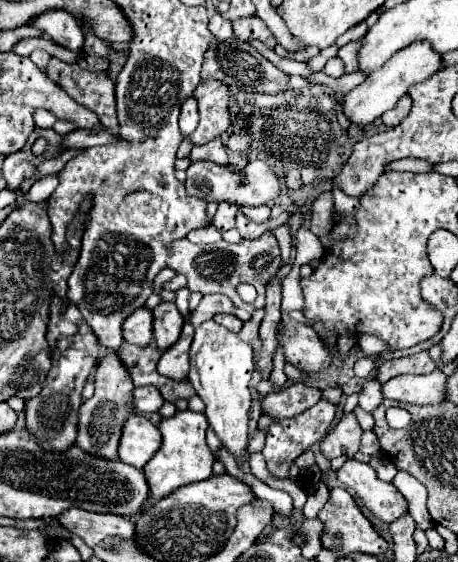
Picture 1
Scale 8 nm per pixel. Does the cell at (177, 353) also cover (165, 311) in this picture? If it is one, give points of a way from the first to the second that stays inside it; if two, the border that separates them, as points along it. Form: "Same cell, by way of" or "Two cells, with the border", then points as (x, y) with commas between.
Two cells, with the border (161, 352), (168, 350), (173, 343), (177, 342), (181, 334), (181, 327), (186, 320)

